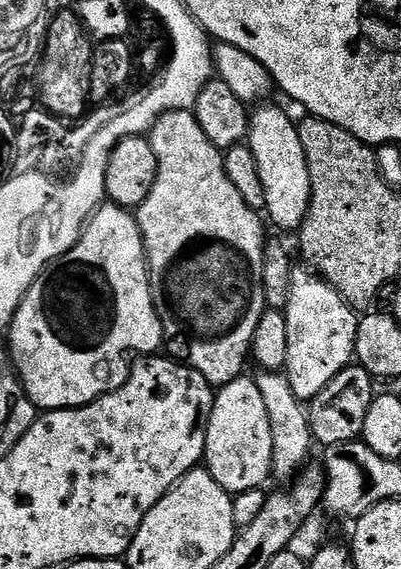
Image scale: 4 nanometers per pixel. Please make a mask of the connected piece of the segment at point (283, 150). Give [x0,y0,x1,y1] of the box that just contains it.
[248,102,310,232]

